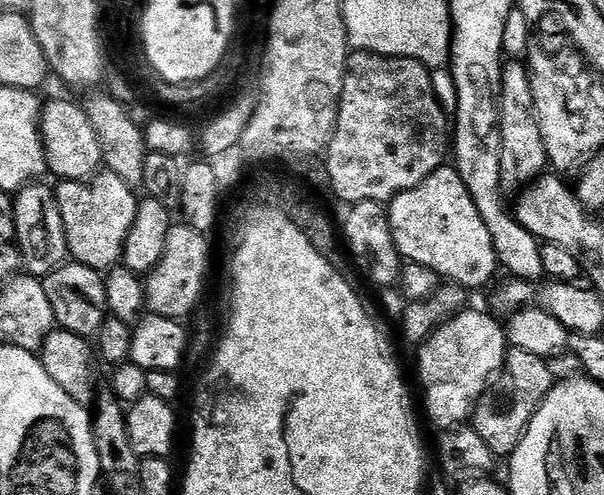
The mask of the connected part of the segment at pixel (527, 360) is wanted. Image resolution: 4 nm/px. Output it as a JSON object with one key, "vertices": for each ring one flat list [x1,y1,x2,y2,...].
{"vertices":[[511,348,506,353,503,366,491,380,473,411,473,427,495,458,510,458,517,450,527,424,553,387,551,368,544,357,529,354,529,350]]}

